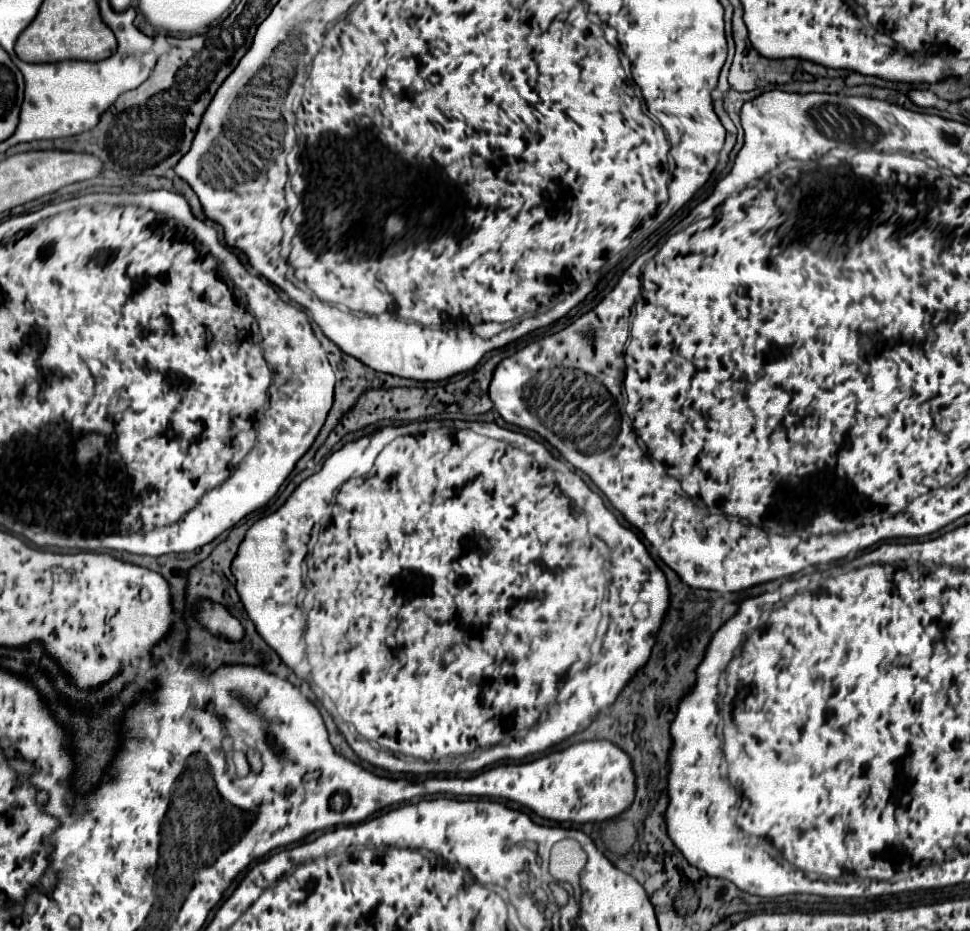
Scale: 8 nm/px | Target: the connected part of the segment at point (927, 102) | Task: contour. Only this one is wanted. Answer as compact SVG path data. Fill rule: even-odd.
M909 90L909 98L917 106L923 106L923 108L933 106L933 108L941 110L941 98L937 98L931 90Z

